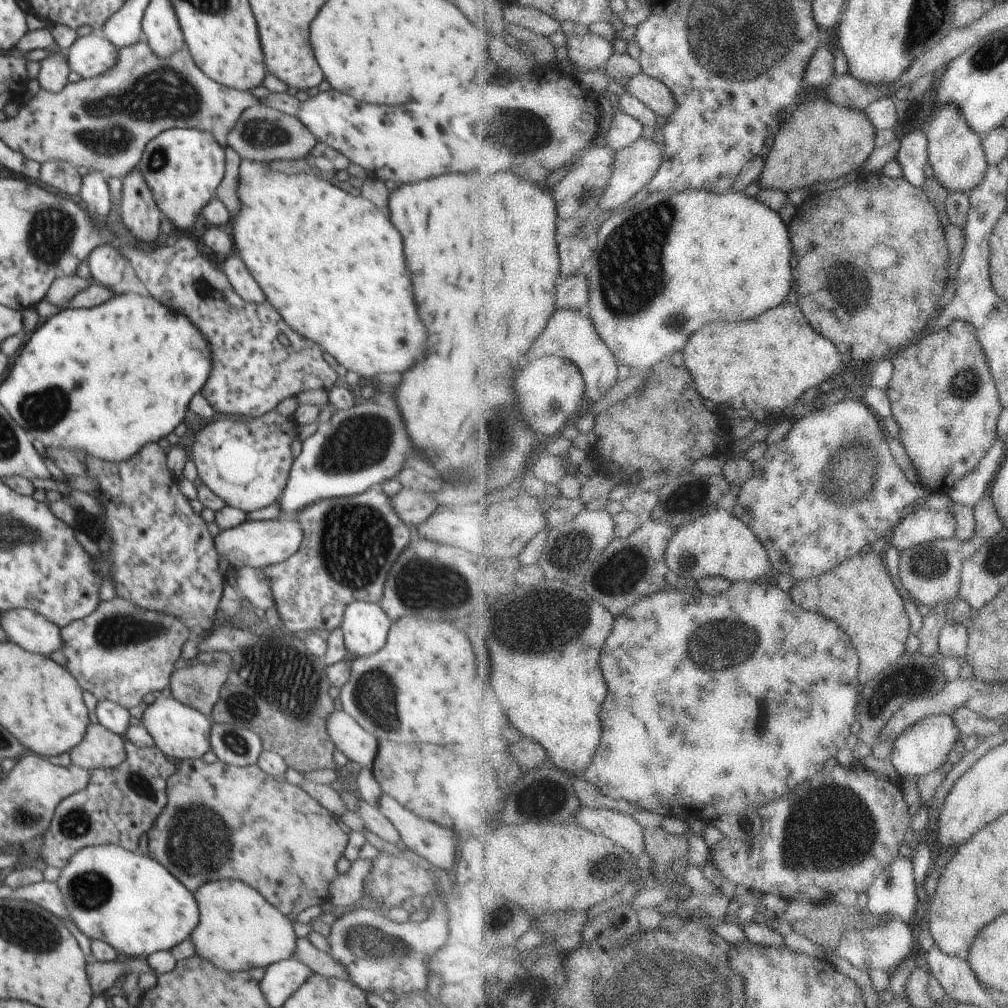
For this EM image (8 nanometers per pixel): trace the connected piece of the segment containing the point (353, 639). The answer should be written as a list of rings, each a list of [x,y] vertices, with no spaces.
[[[350,602],[342,618],[344,644],[352,656],[368,656],[386,644],[392,620],[378,604]]]

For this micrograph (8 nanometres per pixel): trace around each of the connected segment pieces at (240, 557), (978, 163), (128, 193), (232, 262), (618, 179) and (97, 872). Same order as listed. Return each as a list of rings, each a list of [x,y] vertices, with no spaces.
[[[281,516],[278,520],[244,521],[231,529],[221,530],[213,539],[218,556],[223,557],[230,569],[250,566],[261,568],[278,564],[300,548],[304,532],[294,516]]]
[[[946,104],[936,108],[931,114],[930,130],[928,137],[928,162],[932,166],[934,175],[949,193],[962,190],[970,194],[976,186],[984,182],[987,162],[983,149],[983,139],[974,132],[962,116],[962,110],[956,104]]]
[[[137,168],[126,174],[122,182],[120,222],[140,244],[154,243],[160,234],[163,216],[154,202],[152,190]]]
[[[235,252],[227,256],[222,265],[222,271],[226,274],[232,290],[242,300],[254,304],[262,304],[267,301],[266,294],[262,292],[262,288],[258,286],[258,282],[252,278],[252,274],[246,268],[246,264],[242,262],[242,258]]]
[[[645,136],[636,140],[632,146],[617,151],[616,172],[614,172],[614,176],[610,180],[610,186],[608,186],[602,202],[600,202],[599,212],[618,210],[624,204],[628,204],[640,190],[644,190],[658,176],[664,160],[666,160],[665,150],[662,150],[653,139]]]
[[[110,843],[78,850],[61,869],[56,883],[58,890],[63,892],[64,908],[68,910],[70,921],[78,930],[89,940],[106,942],[117,953],[132,956],[132,959],[170,951],[182,941],[190,939],[192,930],[198,924],[198,902],[194,893],[150,855],[136,854],[120,845]]]

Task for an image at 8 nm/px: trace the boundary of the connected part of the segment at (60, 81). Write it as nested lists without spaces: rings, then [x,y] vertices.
[[[56,47],[56,50],[50,50],[49,56],[40,61],[37,79],[44,90],[60,92],[69,83],[68,74],[70,72],[66,52]]]

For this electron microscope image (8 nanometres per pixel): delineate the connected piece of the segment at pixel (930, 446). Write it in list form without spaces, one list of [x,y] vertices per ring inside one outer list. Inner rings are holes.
[[[956,321],[938,332],[927,332],[917,342],[894,355],[893,361],[895,374],[888,394],[895,420],[900,425],[900,437],[920,471],[920,485],[928,494],[948,494],[992,448],[1003,409],[986,354],[983,346],[980,346],[978,331],[971,322]]]

